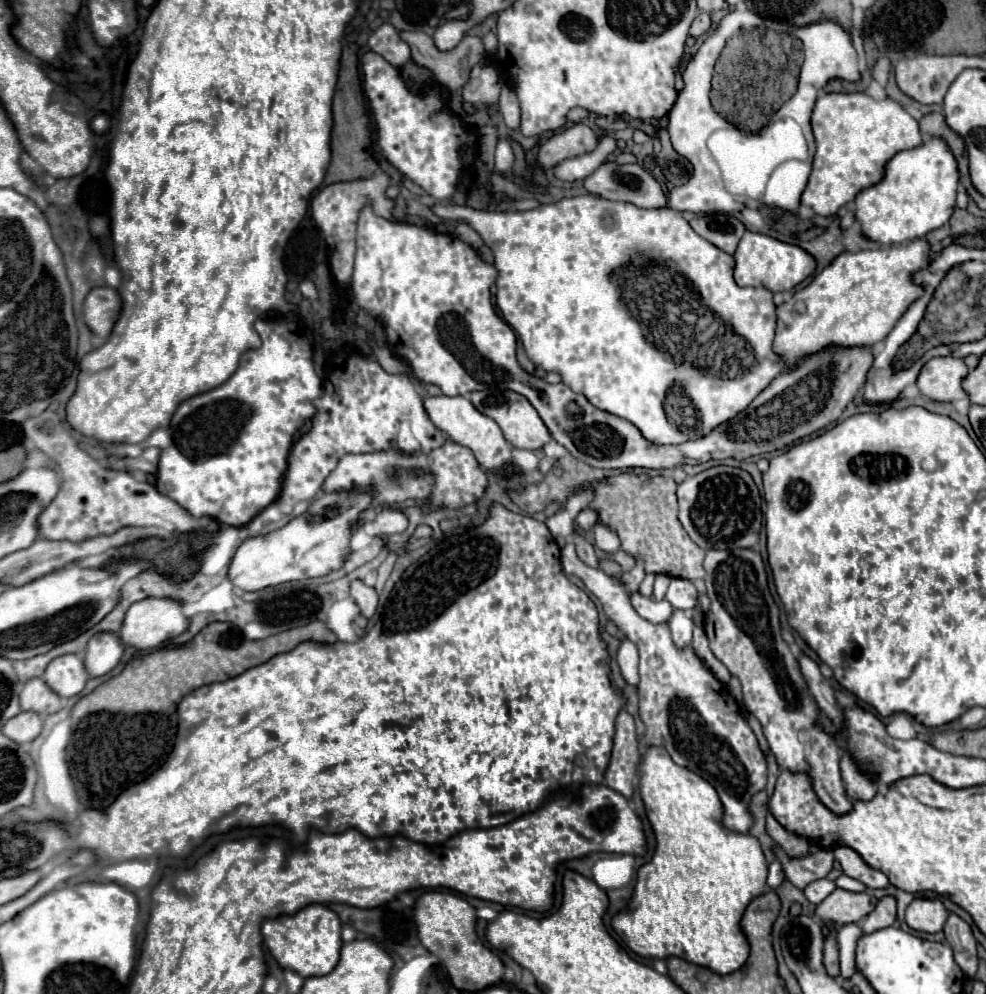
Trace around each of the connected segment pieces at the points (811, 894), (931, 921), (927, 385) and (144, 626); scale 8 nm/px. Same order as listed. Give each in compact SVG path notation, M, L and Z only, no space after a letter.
M824 878L824 880L816 880L816 882L812 882L810 886L806 886L804 894L806 894L806 898L808 898L812 904L820 904L820 902L822 902L826 896L830 896L834 890L836 890L836 884L834 884L832 880Z
M916 898L906 908L906 924L918 932L940 932L948 914L940 900Z
M952 356L932 358L922 368L916 386L930 400L938 400L938 402L962 400L968 396L962 386L968 372L970 372L968 366L960 358L952 358Z
M146 598L142 602L136 602L126 612L126 622L122 624L120 638L124 644L134 646L136 650L150 650L160 646L166 640L172 640L180 636L190 626L190 618L182 610L182 602L174 598Z

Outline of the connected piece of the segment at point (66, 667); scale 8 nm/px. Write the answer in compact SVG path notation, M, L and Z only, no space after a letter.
M64 654L48 664L42 678L56 694L70 698L84 690L90 676L80 654Z

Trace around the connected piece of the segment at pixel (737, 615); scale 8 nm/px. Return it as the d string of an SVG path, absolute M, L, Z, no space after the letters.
M734 548L734 550L708 550L704 560L704 582L706 582L706 594L710 598L710 610L704 616L704 632L710 640L710 650L714 656L730 670L732 676L736 676L742 684L744 702L748 710L760 720L764 736L782 768L788 768L792 772L808 772L814 780L814 792L818 798L830 806L836 814L844 814L850 810L852 800L846 796L846 788L842 786L840 778L840 748L836 742L836 736L826 732L820 724L820 708L814 700L814 696L808 690L808 684L800 672L800 664L790 652L790 646L782 640L780 622L778 622L778 606L774 604L774 598L770 596L768 582L766 582L766 570L760 554L752 548Z

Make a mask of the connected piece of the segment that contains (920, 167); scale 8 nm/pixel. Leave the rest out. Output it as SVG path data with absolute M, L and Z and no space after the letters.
M930 136L920 146L894 154L884 166L884 178L856 196L856 220L862 224L862 232L880 244L922 238L950 220L958 180L960 172L952 150L942 138Z

